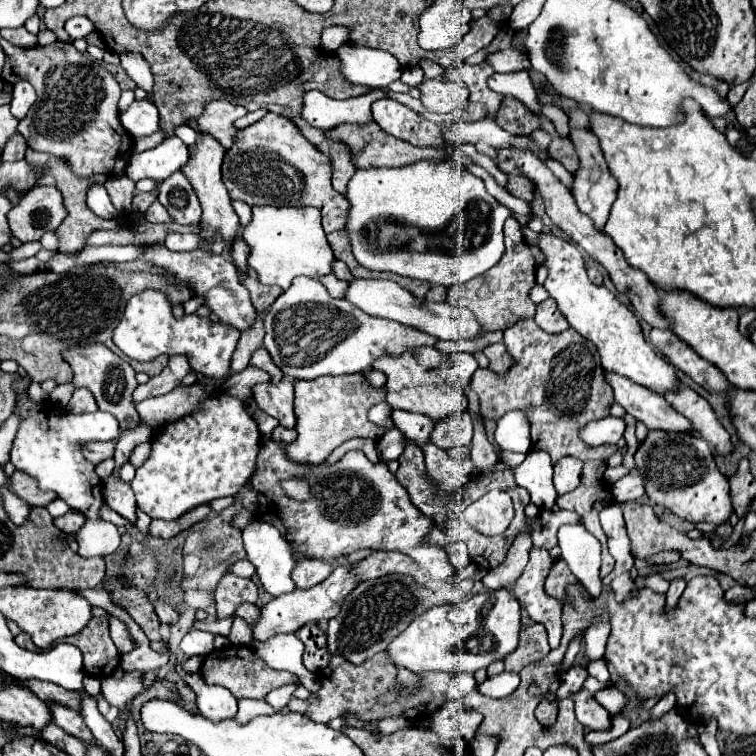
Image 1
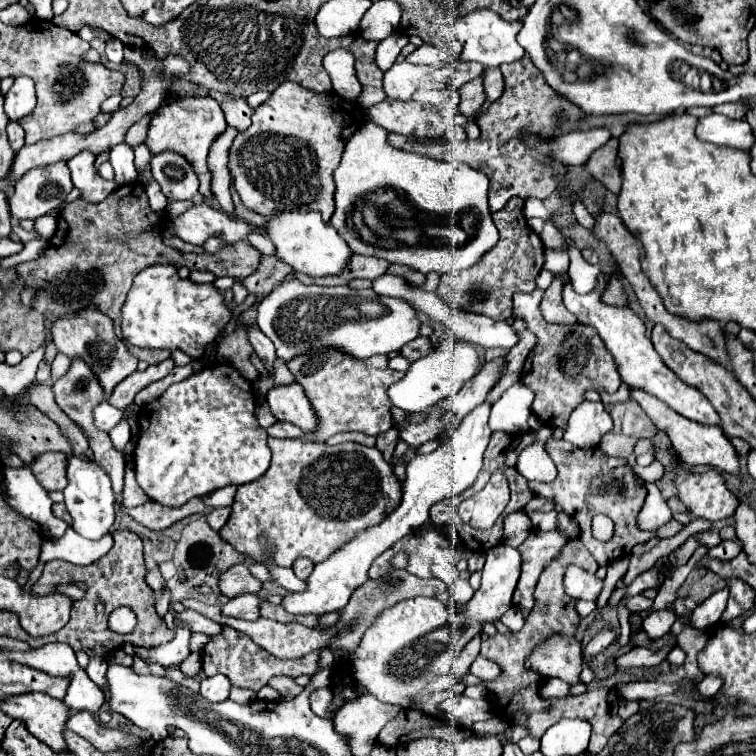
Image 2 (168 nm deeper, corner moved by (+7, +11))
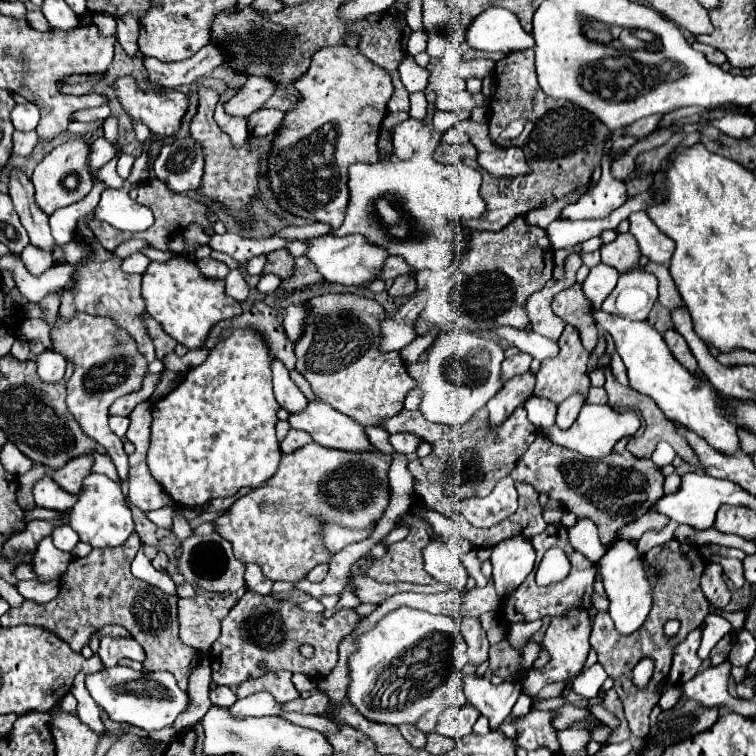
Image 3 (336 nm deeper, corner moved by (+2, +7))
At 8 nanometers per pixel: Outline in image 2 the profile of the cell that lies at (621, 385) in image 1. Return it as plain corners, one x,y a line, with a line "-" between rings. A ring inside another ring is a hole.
630,390
630,396
644,408
644,412
648,412
648,416
652,418
652,422
658,426
658,430
664,430
670,440
672,446
676,450
676,454
680,456
680,462
684,462
686,466
708,466
708,468
716,468
728,474
738,474
740,472
740,460
736,450
732,448
730,440
724,436
722,428
706,428
704,424
694,424
690,420
686,420
684,416
680,416
678,412
672,412
672,408
668,408
668,404
664,404
662,400
654,398
648,392
640,392
640,390

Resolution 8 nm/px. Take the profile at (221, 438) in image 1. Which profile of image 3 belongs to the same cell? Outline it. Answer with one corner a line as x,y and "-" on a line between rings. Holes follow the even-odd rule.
231,330
201,366
191,368
175,390
153,404
147,466
173,502
189,508
203,506
213,498
233,496
243,486
261,488
277,472
281,450
275,438
275,412
279,404
273,396
269,362
267,346
255,332

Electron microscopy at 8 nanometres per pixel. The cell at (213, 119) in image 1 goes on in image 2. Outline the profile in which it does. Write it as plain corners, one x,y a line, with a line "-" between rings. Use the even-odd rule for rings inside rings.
232,98
232,100
224,100
224,114
228,124
232,124
238,130
246,130
252,124
250,118
254,114
254,108
248,106
244,98

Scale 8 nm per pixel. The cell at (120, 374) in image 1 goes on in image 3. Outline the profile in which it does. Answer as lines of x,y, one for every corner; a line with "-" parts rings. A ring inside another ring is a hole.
99,242
91,246
93,256
83,260
83,266
75,272
77,282
69,292
61,294
61,308
59,316
63,320
71,320
77,312
85,312
91,316
109,316
121,330
125,330
137,344
139,352
147,358
147,362
155,360
155,348
151,338
147,336
139,314
145,310
141,298
141,276
139,274
125,274
119,270
121,258
113,258
111,252
101,248

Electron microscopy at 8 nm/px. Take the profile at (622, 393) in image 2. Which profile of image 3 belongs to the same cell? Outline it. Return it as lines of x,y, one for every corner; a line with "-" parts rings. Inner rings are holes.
613,354
609,368
611,368
611,374
613,374
613,378
615,378
615,380
617,380
621,386
629,386
627,372
625,372
625,364
623,364
623,360
621,360
617,354

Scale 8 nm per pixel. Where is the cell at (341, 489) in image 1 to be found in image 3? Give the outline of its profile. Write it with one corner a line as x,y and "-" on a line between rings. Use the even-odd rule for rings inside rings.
307,444
297,452
283,454
279,470
265,486
251,490
243,498
239,498
227,512
223,512
217,520
217,532
233,544
235,556
243,564
259,564
263,576
269,580
287,580
297,582
303,580
309,570
317,564
329,562
333,552
329,552
321,538
321,524
331,522
343,528
373,528
385,514
391,498
389,490
389,466
391,460
385,460
379,450
373,452
341,452
335,448
321,448
319,444

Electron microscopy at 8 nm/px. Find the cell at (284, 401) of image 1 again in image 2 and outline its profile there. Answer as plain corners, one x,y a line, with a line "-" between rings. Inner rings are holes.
300,384
276,386
268,392
268,404
278,420
296,424
304,432
318,430
318,416

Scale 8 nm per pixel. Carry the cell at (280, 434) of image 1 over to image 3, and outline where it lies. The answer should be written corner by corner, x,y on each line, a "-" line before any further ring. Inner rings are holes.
289,430
289,434
281,440
281,452
283,454
289,454
289,452
293,452
293,450
297,450
297,448
303,448
303,446
307,446
311,442
311,436
307,434
307,432
301,432
301,430

